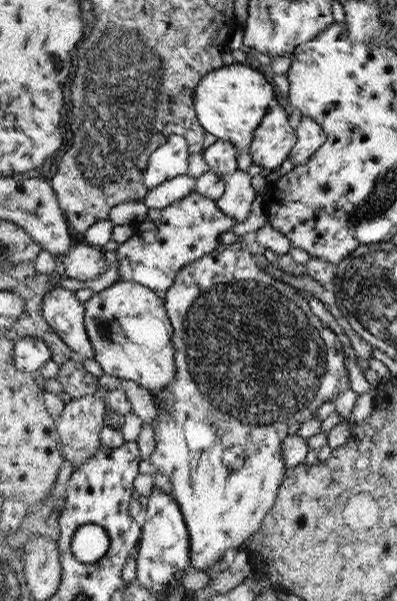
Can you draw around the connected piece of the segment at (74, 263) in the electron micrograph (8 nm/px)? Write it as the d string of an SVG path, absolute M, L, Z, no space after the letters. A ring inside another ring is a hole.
M92 244L74 245L72 251L66 255L64 263L68 277L84 281L96 280L110 270L105 250Z

